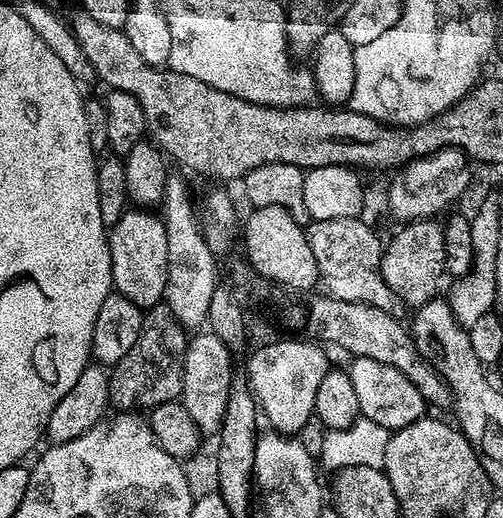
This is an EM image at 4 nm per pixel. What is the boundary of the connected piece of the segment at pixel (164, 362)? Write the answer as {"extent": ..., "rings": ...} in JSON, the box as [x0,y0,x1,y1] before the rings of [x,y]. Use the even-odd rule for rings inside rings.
{"extent":[109,304,184,412],"rings":[[[158,304],[148,307],[147,313],[141,319],[139,340],[135,340],[131,352],[127,352],[127,356],[123,356],[123,360],[119,360],[116,366],[112,367],[109,379],[109,401],[114,407],[117,406],[118,411],[129,412],[134,408],[141,408],[137,406],[152,408],[182,397],[184,354],[177,356],[171,352],[171,360],[169,360],[167,352],[157,350],[159,332],[165,328],[163,324],[167,324],[172,315],[171,308],[167,305]]]}

